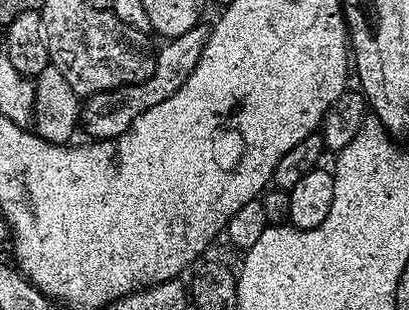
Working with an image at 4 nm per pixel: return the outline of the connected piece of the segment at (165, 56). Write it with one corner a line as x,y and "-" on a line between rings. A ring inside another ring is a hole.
202,24
195,25
192,30
184,34
167,39
166,44
156,52
154,61
154,73
144,82
129,84
123,88
113,88
107,92
97,92
95,96
85,97
80,108
80,124
86,127
87,137
94,140
115,140
120,134
124,134
152,106
160,106
164,98
172,98
184,82
188,82
188,74
195,69
196,63
200,60
204,46
207,44
209,29

